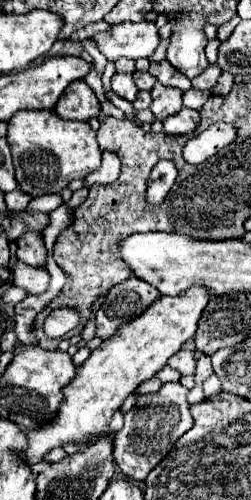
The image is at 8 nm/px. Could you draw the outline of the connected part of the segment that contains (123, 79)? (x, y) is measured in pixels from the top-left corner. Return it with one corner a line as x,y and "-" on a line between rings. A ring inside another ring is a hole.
114,73
114,77
112,77
112,91
118,97
122,97
122,99
126,99
126,101
132,103
136,99
138,87
134,85
132,75
128,75
128,73

